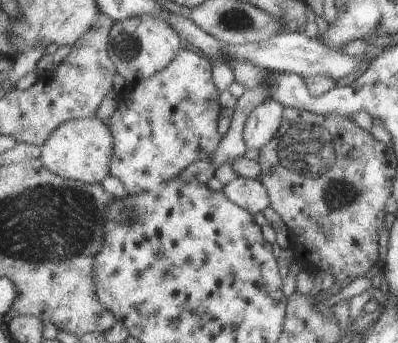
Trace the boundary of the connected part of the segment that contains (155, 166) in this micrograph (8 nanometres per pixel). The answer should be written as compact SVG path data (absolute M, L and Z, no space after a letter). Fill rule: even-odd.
M185 46L168 68L152 78L128 85L119 95L118 108L105 121L116 137L112 176L123 181L129 193L139 195L170 179L179 178L193 163L209 159L216 153L224 137L219 133L223 111L219 97L222 91L217 85L214 70L215 61L211 57Z

